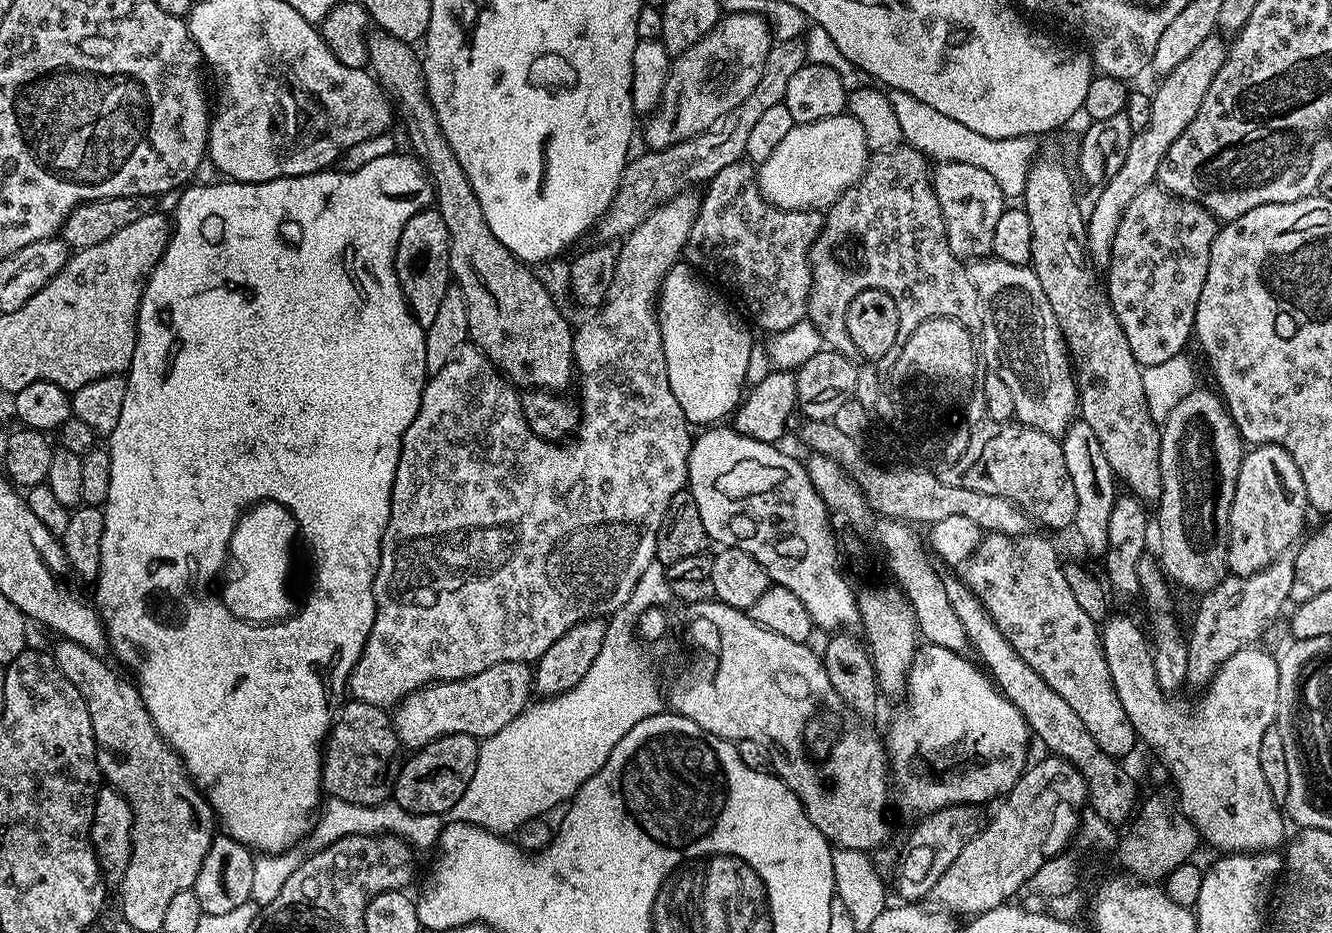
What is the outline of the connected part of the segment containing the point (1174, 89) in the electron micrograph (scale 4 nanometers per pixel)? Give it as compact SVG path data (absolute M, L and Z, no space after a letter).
M1213 34L1202 42L1202 46L1196 47L1190 55L1178 62L1174 70L1163 75L1156 92L1151 93L1152 105L1150 106L1150 124L1141 132L1133 135L1130 142L1130 150L1126 150L1126 158L1114 174L1099 189L1096 201L1092 204L1092 212L1087 213L1088 226L1087 253L1091 263L1096 266L1107 265L1112 247L1114 246L1114 234L1118 230L1118 222L1122 222L1122 214L1126 214L1126 206L1142 190L1153 187L1157 183L1156 175L1158 166L1162 166L1162 158L1166 158L1166 150L1174 146L1174 138L1194 122L1194 114L1198 114L1198 106L1202 106L1202 98L1206 98L1206 90L1210 82L1214 82L1214 74L1222 70L1222 62L1226 55L1226 44L1219 40L1219 35Z

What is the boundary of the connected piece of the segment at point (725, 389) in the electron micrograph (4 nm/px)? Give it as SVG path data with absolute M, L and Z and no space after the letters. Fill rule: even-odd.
M677 262L668 271L658 293L658 315L670 390L692 426L716 426L727 421L724 419L735 413L746 392L745 380L754 337L748 333L747 323L744 325L738 317L732 316L732 308L723 298L687 262Z

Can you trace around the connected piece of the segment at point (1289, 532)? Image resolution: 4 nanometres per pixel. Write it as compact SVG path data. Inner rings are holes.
M1277 444L1249 447L1240 464L1234 502L1230 506L1229 569L1235 575L1249 576L1277 560L1301 539L1300 531L1304 528L1304 519L1308 512L1310 513L1310 505L1306 498L1306 486L1288 451Z

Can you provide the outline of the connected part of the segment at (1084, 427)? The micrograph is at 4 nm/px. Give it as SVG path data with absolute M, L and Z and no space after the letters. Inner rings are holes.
M1083 418L1072 421L1072 425L1066 429L1062 437L1062 454L1066 458L1066 470L1070 470L1070 478L1074 482L1074 494L1078 494L1074 532L1084 539L1084 544L1090 551L1103 554L1108 549L1110 510L1114 510L1114 502L1118 495L1115 486L1118 486L1118 482L1110 462L1106 462L1102 442L1098 442L1090 422Z

